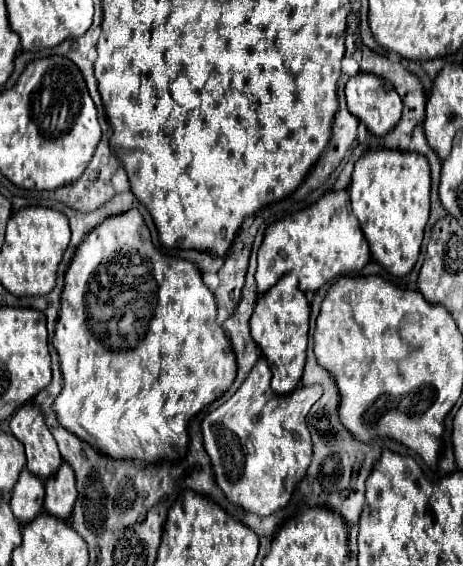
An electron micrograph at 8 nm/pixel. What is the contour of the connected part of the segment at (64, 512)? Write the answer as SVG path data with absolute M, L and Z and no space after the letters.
M61 463L61 467L45 481L45 511L59 519L67 519L75 499L75 473L69 463Z

